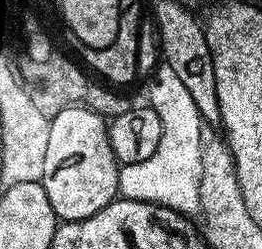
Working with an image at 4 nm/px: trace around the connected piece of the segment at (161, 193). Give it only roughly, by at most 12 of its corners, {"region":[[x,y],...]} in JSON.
{"region":[[173,69],[148,89],[153,157],[119,169],[119,195],[199,211],[204,121]]}

